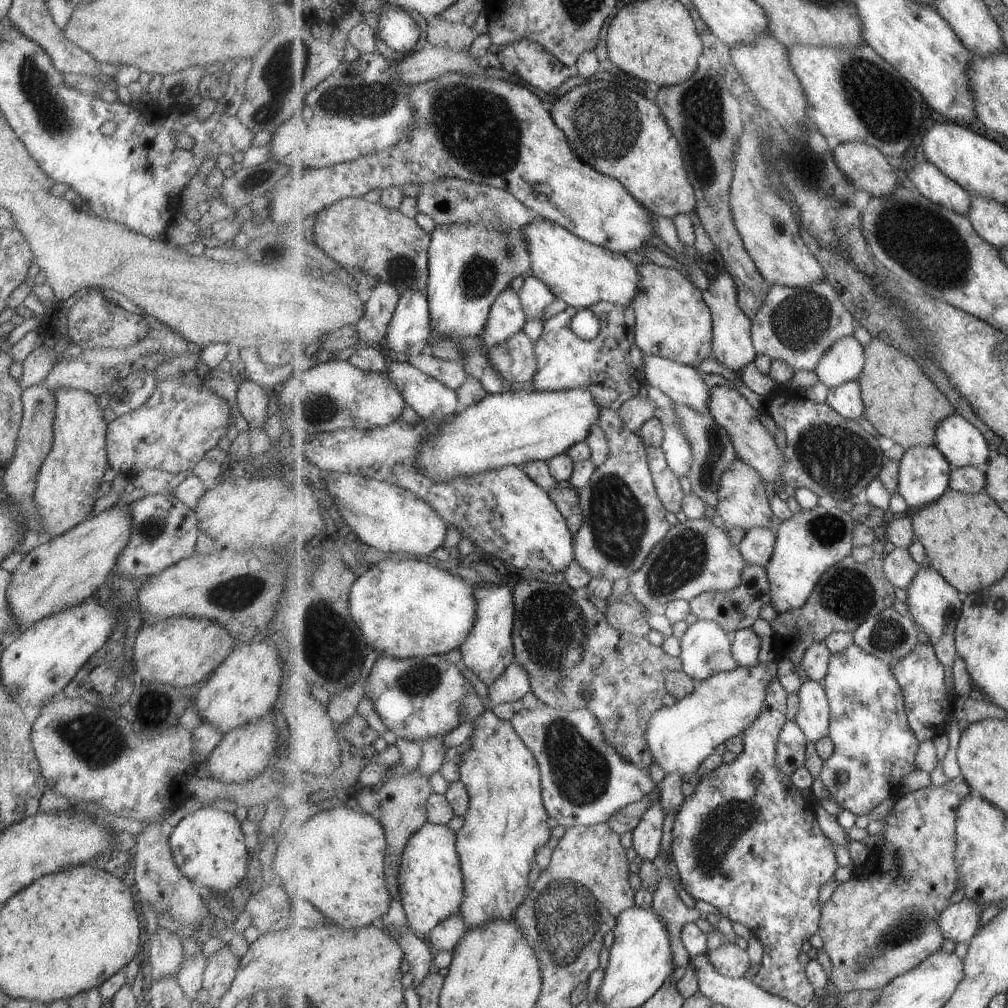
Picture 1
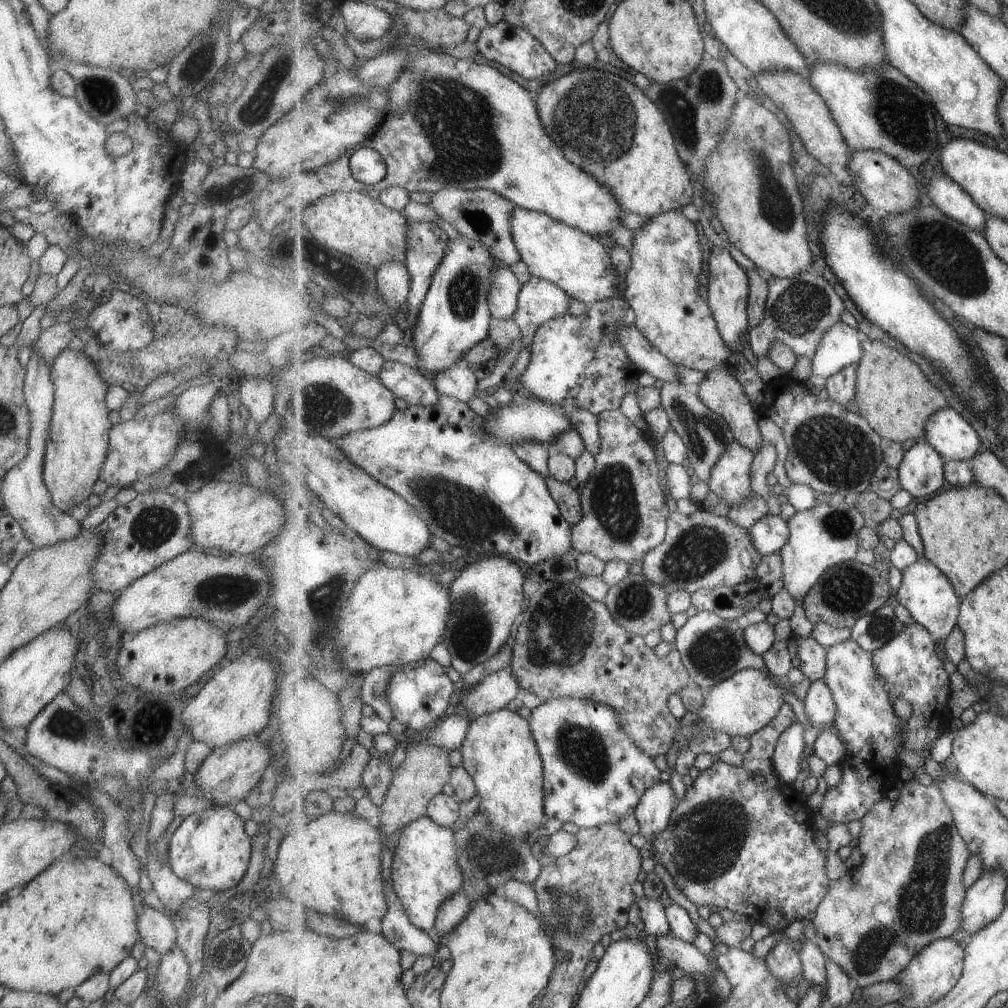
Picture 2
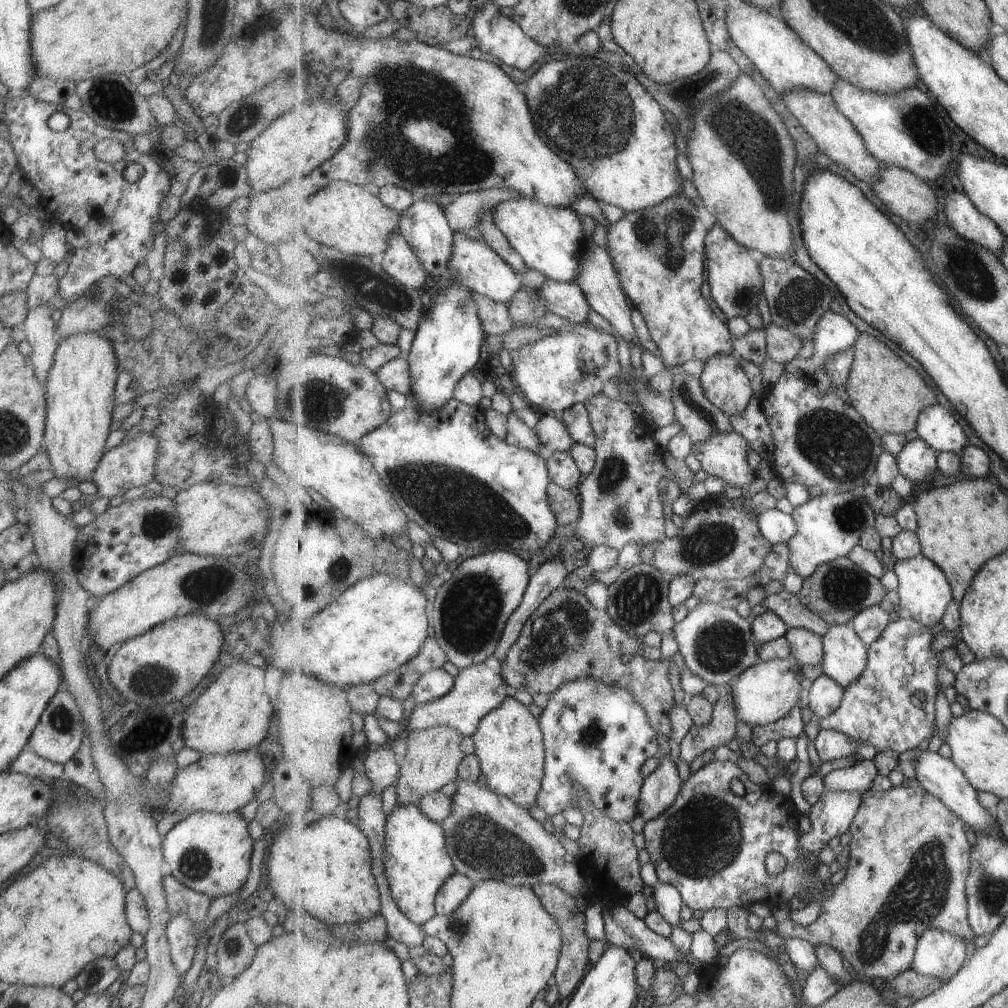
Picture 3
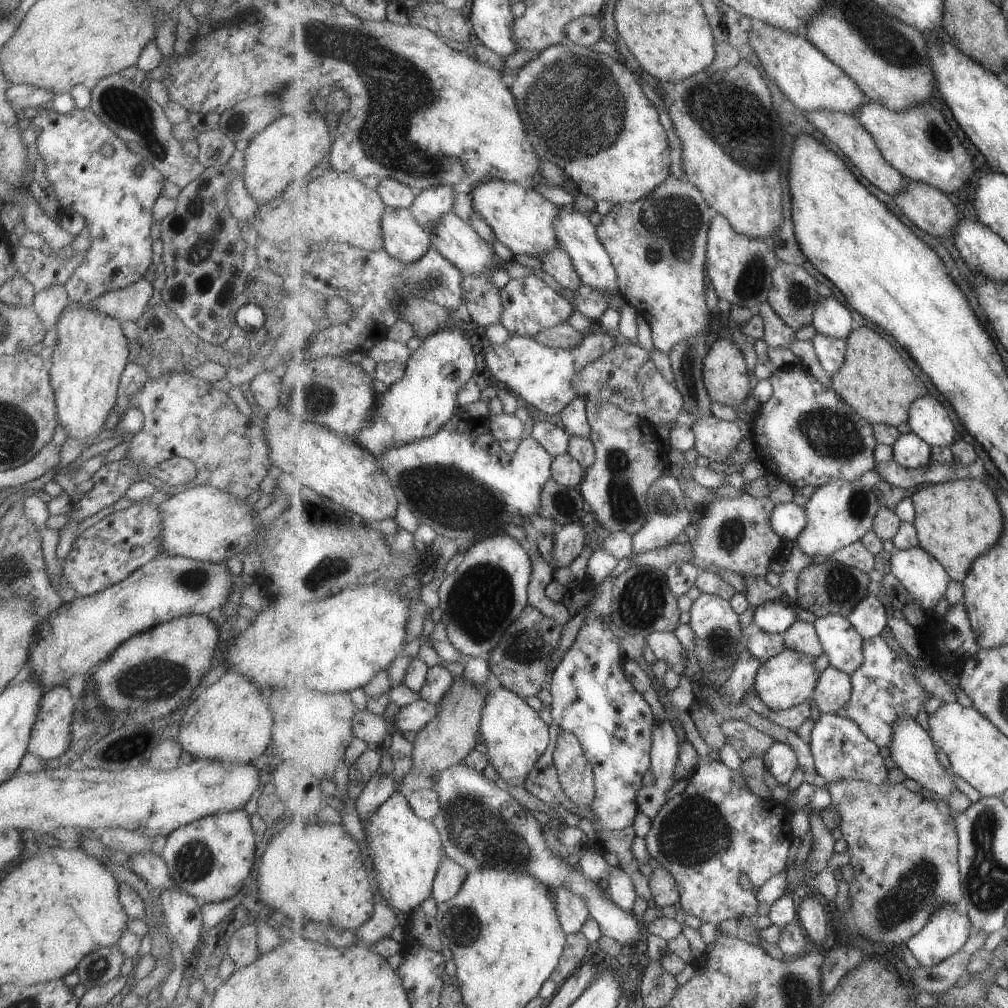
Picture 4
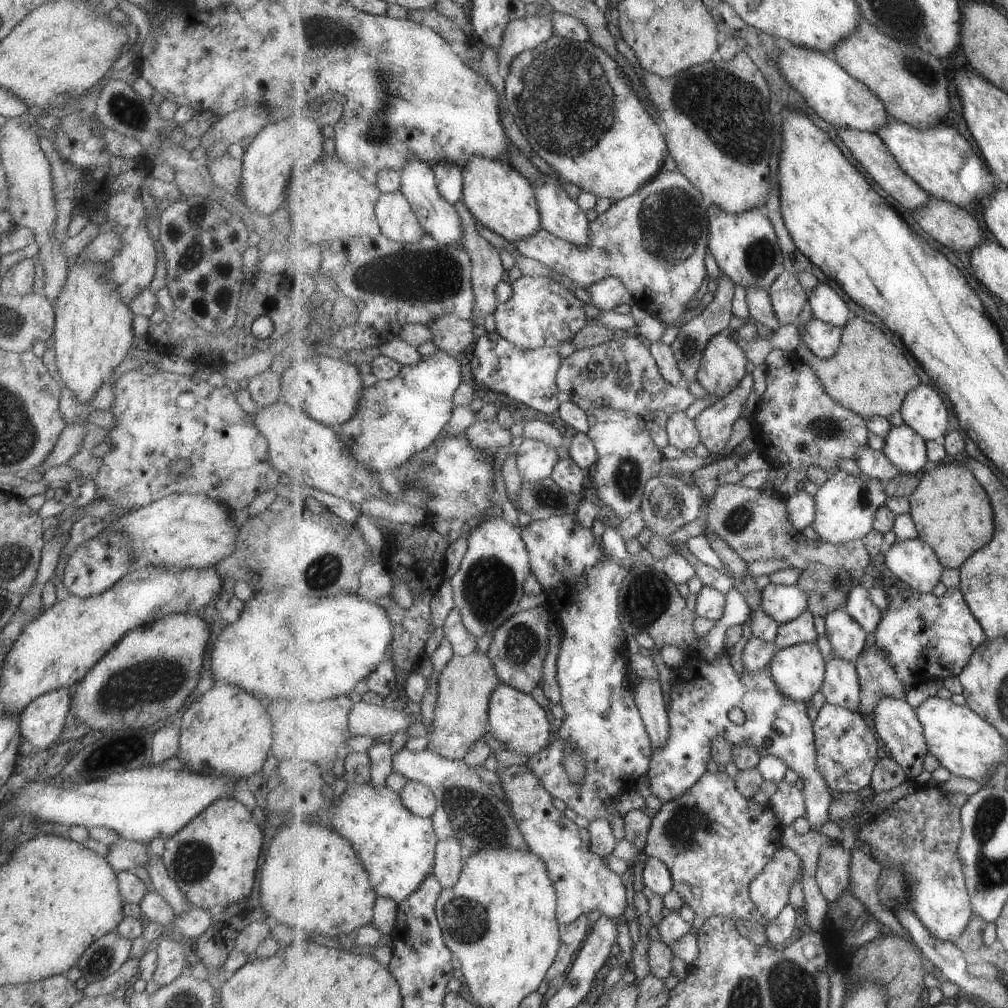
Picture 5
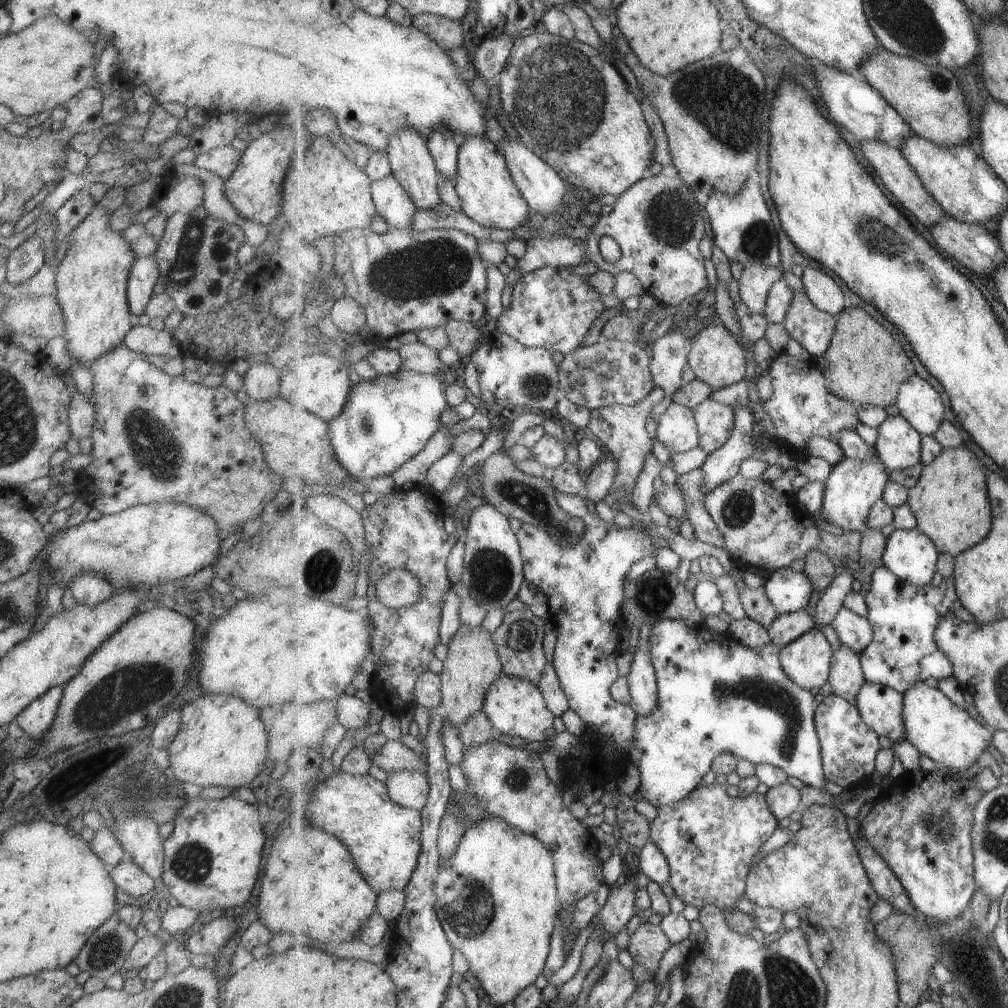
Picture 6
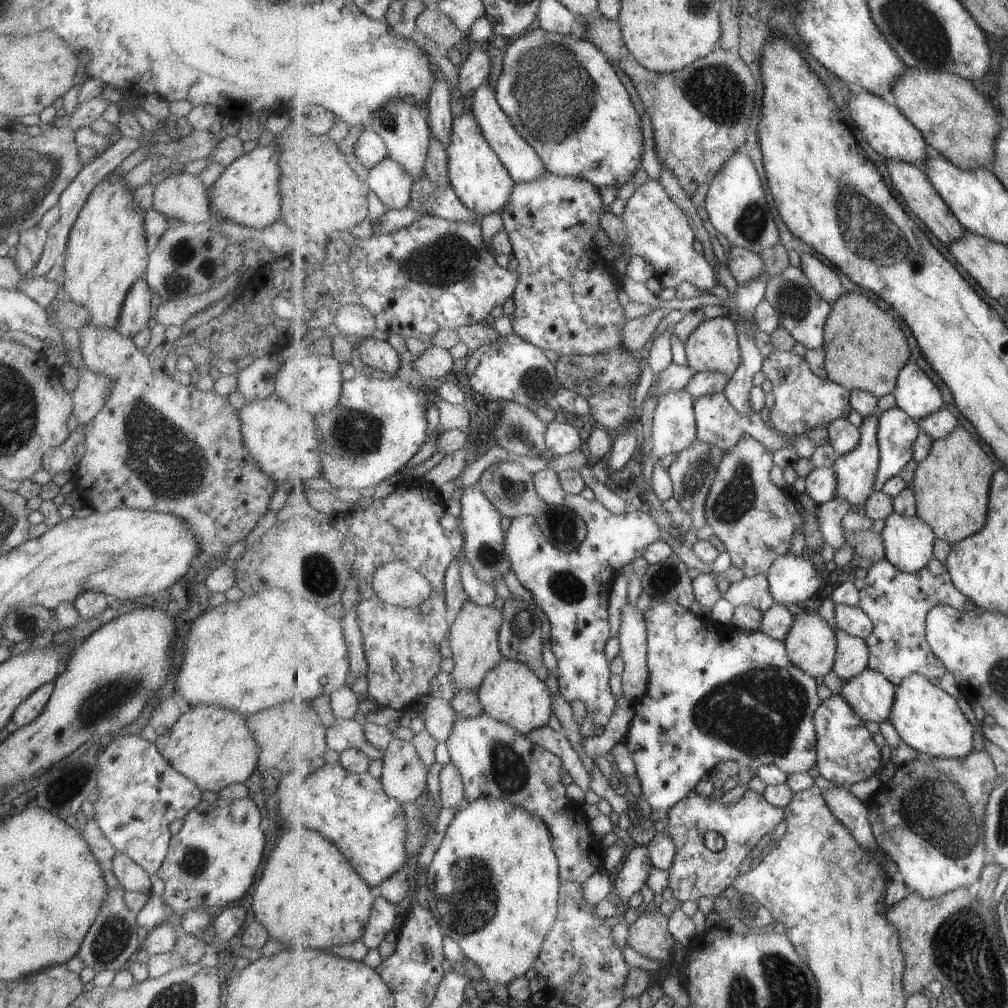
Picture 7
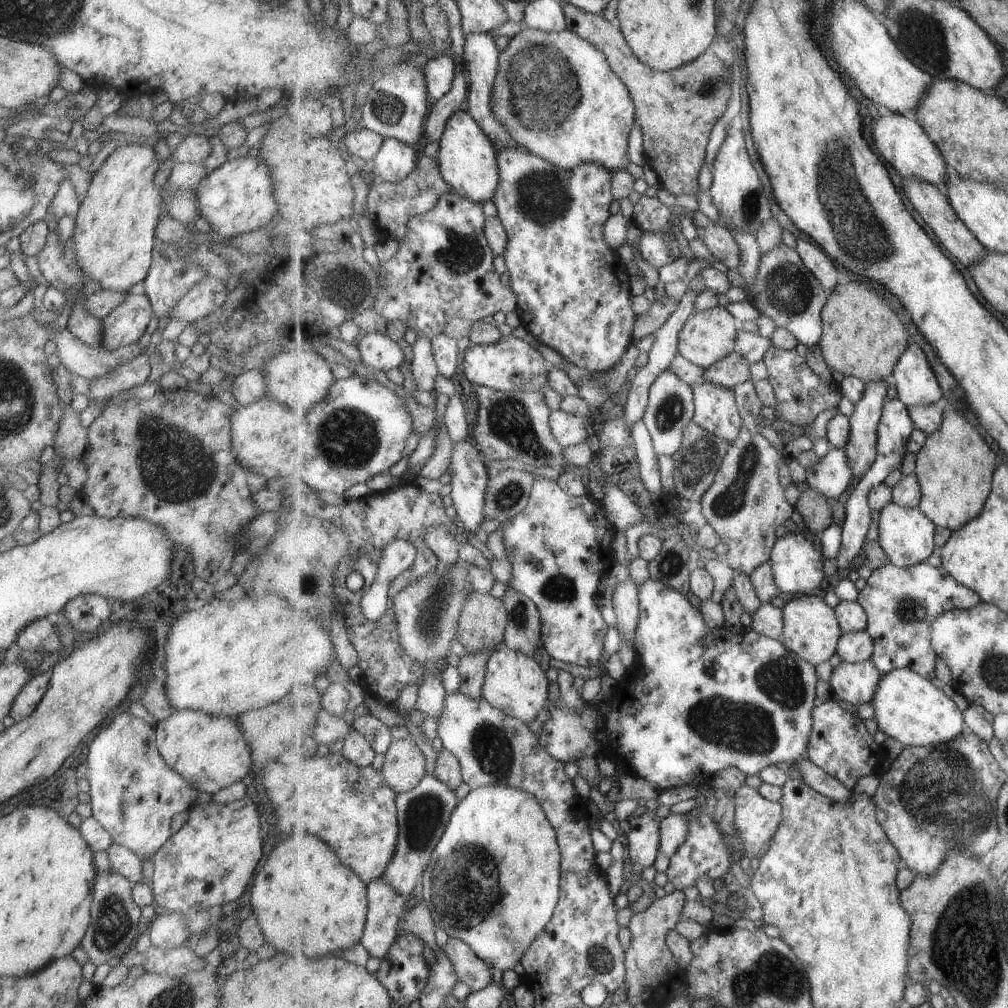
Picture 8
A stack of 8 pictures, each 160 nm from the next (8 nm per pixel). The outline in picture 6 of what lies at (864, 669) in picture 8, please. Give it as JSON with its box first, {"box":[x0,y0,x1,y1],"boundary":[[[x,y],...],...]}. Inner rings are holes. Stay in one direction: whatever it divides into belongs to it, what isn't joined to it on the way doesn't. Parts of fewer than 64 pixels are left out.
{"box":[856,681,906,742],"boundary":[[[865,681],[856,698],[863,720],[891,742],[906,739],[904,694],[881,683]]]}

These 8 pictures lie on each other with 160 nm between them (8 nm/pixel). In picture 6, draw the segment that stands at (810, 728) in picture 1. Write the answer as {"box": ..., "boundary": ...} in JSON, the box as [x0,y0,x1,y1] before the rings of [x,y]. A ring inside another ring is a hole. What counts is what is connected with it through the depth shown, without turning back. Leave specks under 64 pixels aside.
{"box":[828,643,866,702],"boundary":[[[842,643],[833,651],[832,670],[828,680],[832,694],[856,702],[857,695],[866,681],[862,653],[856,653],[853,648]]]}

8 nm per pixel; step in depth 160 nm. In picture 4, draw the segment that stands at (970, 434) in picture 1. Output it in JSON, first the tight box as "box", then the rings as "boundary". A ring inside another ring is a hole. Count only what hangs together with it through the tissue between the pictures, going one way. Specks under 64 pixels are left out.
{"box":[908,394,959,447],"boundary":[[[931,394],[913,401],[908,424],[914,433],[933,447],[951,447],[959,438],[949,412]]]}

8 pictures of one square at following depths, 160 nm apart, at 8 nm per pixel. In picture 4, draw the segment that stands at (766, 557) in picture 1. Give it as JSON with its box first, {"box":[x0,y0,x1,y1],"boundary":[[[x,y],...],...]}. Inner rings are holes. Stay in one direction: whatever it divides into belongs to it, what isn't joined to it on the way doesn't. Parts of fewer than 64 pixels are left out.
{"box":[772,502,810,542],"boundary":[[[795,502],[779,503],[772,514],[772,527],[787,542],[797,540],[798,536],[808,527],[810,520],[805,506]]]}

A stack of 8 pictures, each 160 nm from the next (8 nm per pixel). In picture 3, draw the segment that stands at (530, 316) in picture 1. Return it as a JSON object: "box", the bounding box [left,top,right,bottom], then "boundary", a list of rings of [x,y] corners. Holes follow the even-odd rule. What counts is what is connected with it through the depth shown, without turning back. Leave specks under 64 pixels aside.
{"box":[536,279,592,324],"boundary":[[[549,279],[536,289],[548,302],[548,312],[564,317],[571,324],[587,323],[592,306],[579,283]]]}

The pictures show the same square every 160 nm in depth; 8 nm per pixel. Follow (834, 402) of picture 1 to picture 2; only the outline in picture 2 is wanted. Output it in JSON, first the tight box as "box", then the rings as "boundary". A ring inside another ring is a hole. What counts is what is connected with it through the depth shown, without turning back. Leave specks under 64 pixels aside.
{"box":[824,364,858,406],"boundary":[[[850,364],[826,379],[824,395],[841,406],[855,402],[857,396],[858,364]]]}

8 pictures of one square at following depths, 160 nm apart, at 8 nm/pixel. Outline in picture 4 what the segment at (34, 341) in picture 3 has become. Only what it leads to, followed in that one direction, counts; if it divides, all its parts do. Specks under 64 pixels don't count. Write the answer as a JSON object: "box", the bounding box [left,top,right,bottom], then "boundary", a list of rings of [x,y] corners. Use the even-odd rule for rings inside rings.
{"box":[32,284,69,328],"boundary":[[[52,284],[35,292],[32,300],[37,316],[47,328],[55,326],[60,312],[69,304],[68,296],[63,285]]]}

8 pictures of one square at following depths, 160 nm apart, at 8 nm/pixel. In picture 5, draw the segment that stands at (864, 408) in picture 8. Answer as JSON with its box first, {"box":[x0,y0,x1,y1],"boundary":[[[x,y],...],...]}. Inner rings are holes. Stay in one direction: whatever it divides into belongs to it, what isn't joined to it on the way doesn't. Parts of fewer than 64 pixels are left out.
{"box":[812,470,888,544],"boundary":[[[841,470],[823,484],[816,492],[816,519],[812,529],[817,539],[841,544],[863,539],[874,529],[876,512],[888,502],[886,485],[882,480],[862,473],[855,475]]]}

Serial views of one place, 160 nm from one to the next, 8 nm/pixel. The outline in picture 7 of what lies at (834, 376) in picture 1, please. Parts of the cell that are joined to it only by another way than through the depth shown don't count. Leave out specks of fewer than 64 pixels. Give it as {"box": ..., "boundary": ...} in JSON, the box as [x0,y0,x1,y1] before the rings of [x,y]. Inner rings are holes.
{"box":[801,253,845,303],"boundary":[[[803,253],[801,267],[825,300],[834,303],[845,294],[841,278],[837,276],[837,272],[833,272],[832,264],[825,264],[821,258],[817,258],[811,253]]]}

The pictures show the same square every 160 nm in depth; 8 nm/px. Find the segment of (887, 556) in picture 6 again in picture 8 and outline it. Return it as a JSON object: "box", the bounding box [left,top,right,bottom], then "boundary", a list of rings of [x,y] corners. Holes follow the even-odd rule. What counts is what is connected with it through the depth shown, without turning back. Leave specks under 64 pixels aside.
{"box":[879,502,936,568],"boundary":[[[895,502],[880,512],[879,540],[890,562],[901,568],[926,563],[935,552],[936,525],[921,512],[921,508],[903,508]]]}

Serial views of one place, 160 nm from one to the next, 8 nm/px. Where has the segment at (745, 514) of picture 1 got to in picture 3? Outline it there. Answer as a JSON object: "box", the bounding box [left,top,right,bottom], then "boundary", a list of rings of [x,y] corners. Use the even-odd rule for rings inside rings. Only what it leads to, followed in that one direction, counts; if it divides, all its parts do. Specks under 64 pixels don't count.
{"box":[693,429,756,491],"boundary":[[[733,429],[714,432],[705,442],[697,443],[693,453],[701,462],[701,468],[705,469],[711,477],[723,478],[728,482],[728,486],[736,486],[744,491],[756,477],[754,468],[751,468],[747,462],[747,450],[749,449],[748,440]]]}

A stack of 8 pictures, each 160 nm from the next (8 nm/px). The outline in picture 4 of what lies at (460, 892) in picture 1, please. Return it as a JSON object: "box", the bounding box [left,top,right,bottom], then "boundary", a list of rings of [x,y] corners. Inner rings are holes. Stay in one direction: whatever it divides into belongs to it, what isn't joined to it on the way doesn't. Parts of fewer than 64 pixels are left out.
{"box":[360,791,447,915],"boundary":[[[399,791],[370,816],[369,822],[360,820],[373,860],[371,874],[378,883],[380,894],[395,910],[410,915],[432,895],[441,861],[447,855],[436,823],[417,816],[409,797]]]}

